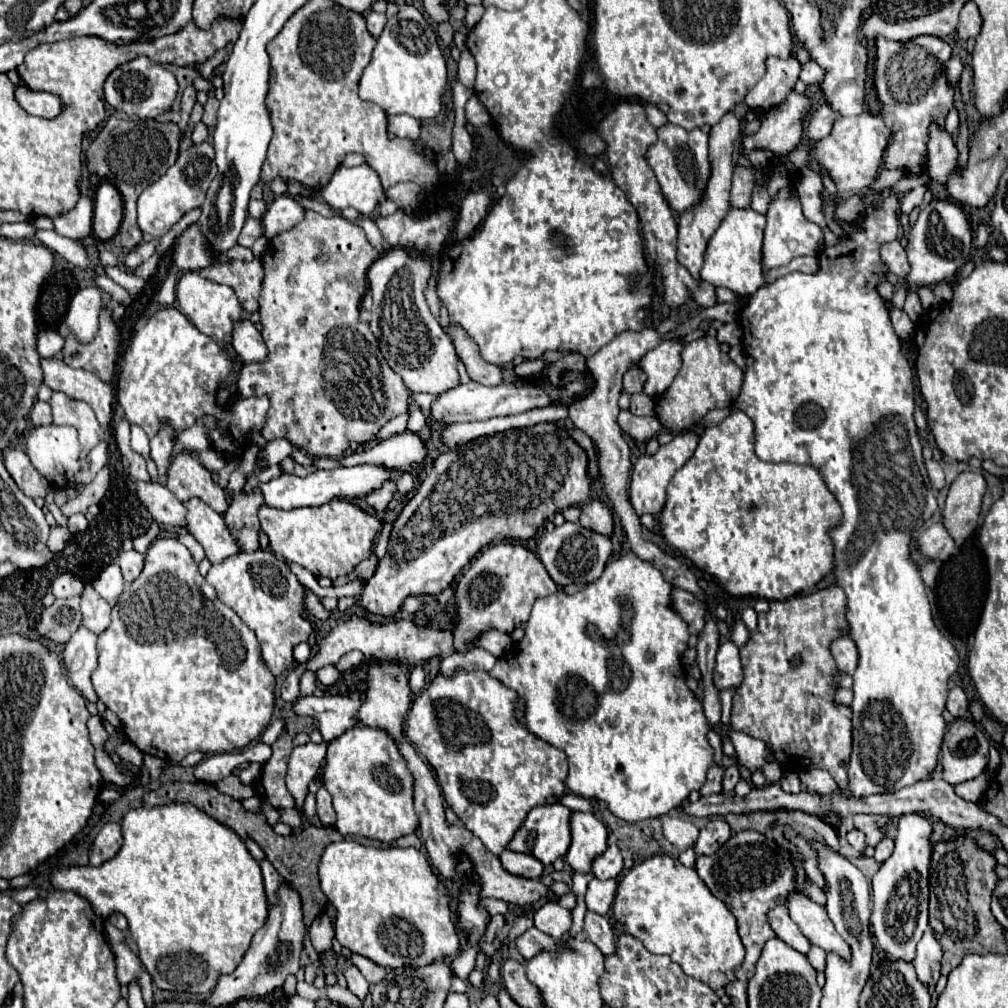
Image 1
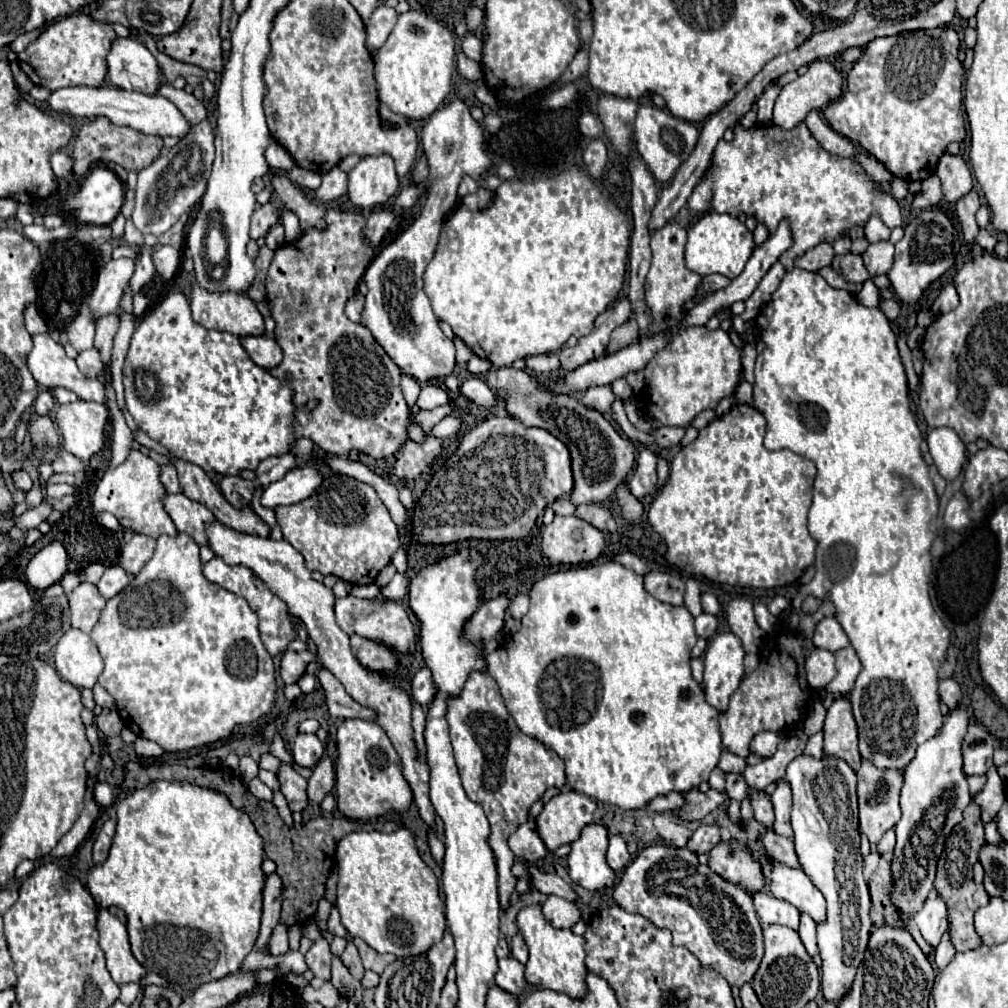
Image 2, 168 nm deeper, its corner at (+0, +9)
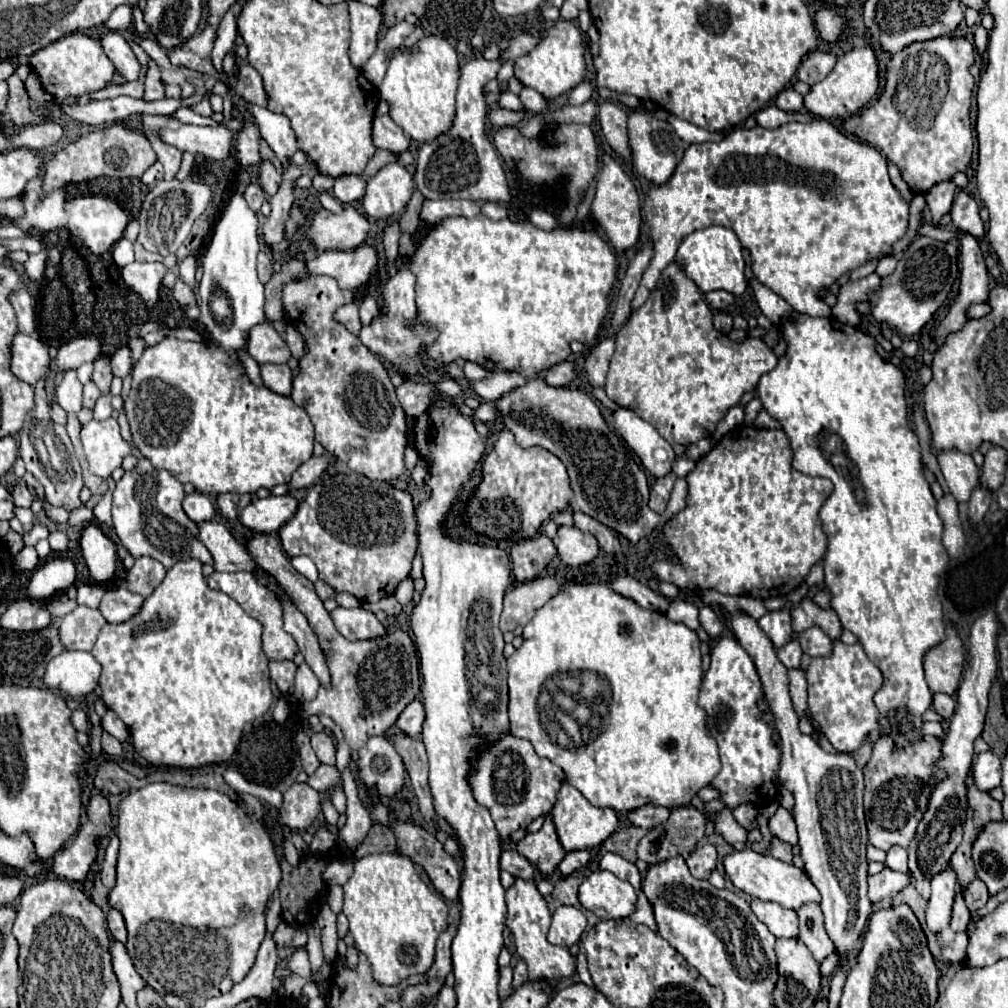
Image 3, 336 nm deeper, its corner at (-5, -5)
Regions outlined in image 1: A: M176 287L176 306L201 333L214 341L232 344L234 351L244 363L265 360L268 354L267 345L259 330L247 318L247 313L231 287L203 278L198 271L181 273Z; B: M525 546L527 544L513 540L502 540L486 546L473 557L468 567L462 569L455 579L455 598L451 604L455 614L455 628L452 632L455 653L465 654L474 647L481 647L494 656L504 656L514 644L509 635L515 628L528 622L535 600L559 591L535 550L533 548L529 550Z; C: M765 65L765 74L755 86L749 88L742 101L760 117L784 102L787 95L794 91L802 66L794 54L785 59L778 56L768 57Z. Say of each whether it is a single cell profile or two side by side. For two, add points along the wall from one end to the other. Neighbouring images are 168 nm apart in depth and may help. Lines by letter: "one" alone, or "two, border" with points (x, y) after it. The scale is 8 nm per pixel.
A: two, border (246, 316), (243, 316), (231, 327), (230, 342)
B: two, border (508, 635), (496, 629), (488, 629), (476, 641), (476, 646)
C: one

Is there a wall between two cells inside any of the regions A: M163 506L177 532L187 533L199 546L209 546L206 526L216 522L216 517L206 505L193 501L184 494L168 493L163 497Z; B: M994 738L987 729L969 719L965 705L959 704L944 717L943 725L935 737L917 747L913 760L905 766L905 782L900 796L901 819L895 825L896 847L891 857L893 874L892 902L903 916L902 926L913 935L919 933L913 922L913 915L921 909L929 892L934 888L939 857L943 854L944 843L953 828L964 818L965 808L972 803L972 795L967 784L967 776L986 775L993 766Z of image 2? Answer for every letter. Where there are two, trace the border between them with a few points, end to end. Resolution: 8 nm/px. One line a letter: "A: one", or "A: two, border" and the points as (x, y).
A: one
B: two, border (971, 721), (967, 725), (961, 742), (962, 768), (968, 775)

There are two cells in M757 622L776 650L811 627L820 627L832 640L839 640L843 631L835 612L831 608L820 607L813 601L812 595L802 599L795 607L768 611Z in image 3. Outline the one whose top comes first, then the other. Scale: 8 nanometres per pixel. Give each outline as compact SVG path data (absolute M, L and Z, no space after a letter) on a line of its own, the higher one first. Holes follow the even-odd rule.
M812 595L802 599L801 603L790 606L792 631L794 637L811 627L820 627L832 640L839 640L843 631L838 616L831 608L820 607L813 601Z
M790 607L768 611L757 620L758 626L772 641L776 650L790 642L793 637Z

